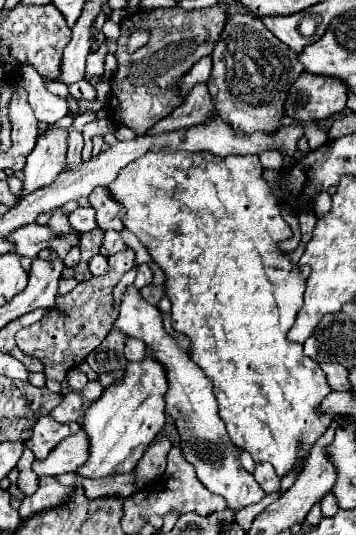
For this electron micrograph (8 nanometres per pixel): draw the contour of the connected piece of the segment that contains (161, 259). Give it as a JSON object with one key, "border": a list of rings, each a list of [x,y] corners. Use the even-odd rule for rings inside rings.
{"border":[[[148,151],[148,153],[144,153],[144,157],[136,159],[132,165],[126,165],[126,169],[116,177],[114,183],[108,185],[108,189],[110,189],[112,197],[126,207],[124,227],[128,227],[146,245],[146,249],[152,255],[152,259],[158,261],[158,265],[166,273],[166,283],[164,285],[166,285],[166,297],[172,301],[172,327],[178,333],[184,333],[186,337],[190,337],[190,341],[192,341],[190,357],[214,385],[214,395],[218,399],[220,417],[226,423],[226,431],[228,431],[232,443],[236,447],[248,451],[254,461],[272,463],[276,473],[282,477],[282,475],[286,475],[286,473],[290,473],[294,469],[294,465],[296,465],[296,461],[300,457],[304,459],[308,455],[308,449],[312,447],[312,443],[328,429],[330,421],[334,417],[338,417],[338,415],[316,413],[316,407],[320,405],[320,401],[332,389],[328,387],[328,383],[324,383],[324,371],[318,367],[318,363],[304,355],[302,345],[294,345],[294,343],[286,341],[286,333],[290,331],[290,327],[296,321],[298,311],[302,309],[302,293],[304,293],[304,281],[308,277],[308,267],[300,269],[298,265],[290,263],[286,259],[286,255],[278,249],[278,241],[292,237],[292,231],[290,231],[290,225],[280,215],[280,203],[274,199],[272,189],[270,189],[268,181],[264,179],[264,167],[258,161],[258,155],[216,157],[216,155],[208,153],[208,151],[198,151],[198,153],[192,155],[192,159],[194,159],[192,165],[182,165],[182,157],[184,157],[184,151],[178,151],[178,153]],[[300,441],[304,443],[304,451],[298,451],[298,443]]]}

